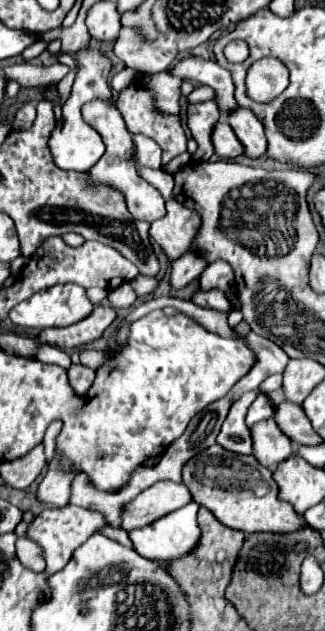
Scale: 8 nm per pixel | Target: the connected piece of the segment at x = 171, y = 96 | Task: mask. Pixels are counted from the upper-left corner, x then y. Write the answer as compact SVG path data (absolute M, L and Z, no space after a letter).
M160 72L160 74L146 74L144 82L148 84L148 88L154 92L154 102L158 106L158 110L168 112L168 114L178 114L180 112L180 86L182 86L182 78L172 78L168 72Z

